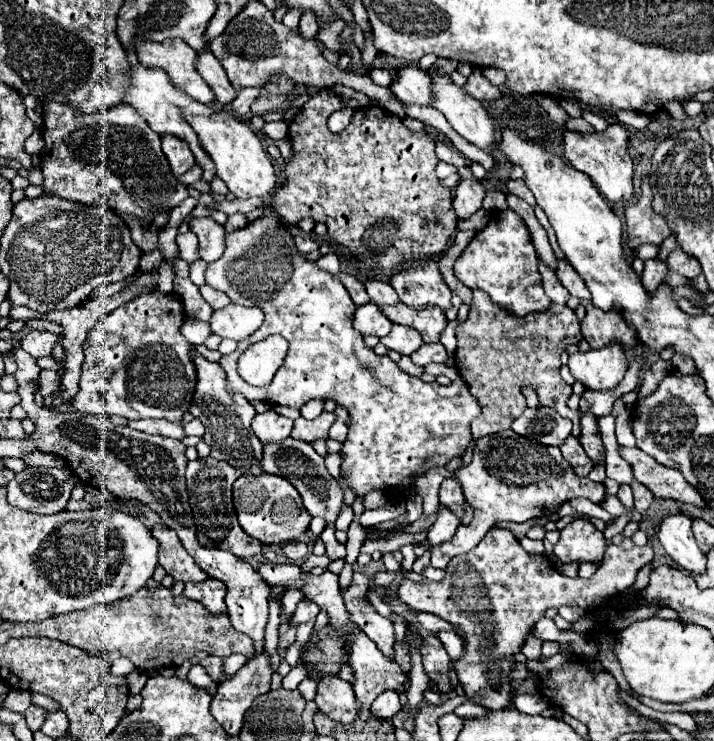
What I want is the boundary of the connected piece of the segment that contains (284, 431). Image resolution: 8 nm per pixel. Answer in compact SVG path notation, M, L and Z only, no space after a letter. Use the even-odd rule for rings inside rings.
M274 410L264 414L256 414L252 420L252 430L260 438L262 444L278 444L280 440L288 438L292 432L294 422L286 416L278 416Z

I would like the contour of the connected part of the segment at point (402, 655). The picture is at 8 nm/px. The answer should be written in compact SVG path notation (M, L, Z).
M404 640L404 642L396 642L396 656L394 656L394 660L398 662L398 666L402 668L402 672L404 674L408 674L410 672L410 654L408 654L408 640Z

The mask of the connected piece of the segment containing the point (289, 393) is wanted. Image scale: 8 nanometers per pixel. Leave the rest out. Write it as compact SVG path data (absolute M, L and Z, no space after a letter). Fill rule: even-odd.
M262 216L256 222L244 226L242 230L226 234L226 250L220 260L208 264L206 268L206 284L226 292L228 296L240 296L242 304L252 304L262 308L264 324L250 338L238 342L236 352L222 356L220 366L226 372L226 390L234 394L242 394L246 400L262 400L270 404L280 404L288 408L300 410L308 400L332 400L336 406L342 406L350 414L350 428L342 450L340 478L346 486L350 486L356 496L366 496L372 490L382 490L390 494L390 488L402 488L406 478L414 482L424 476L434 466L446 466L450 460L460 458L466 452L470 436L470 422L482 414L478 398L472 396L466 382L462 378L454 380L450 386L442 386L438 382L422 382L398 368L398 364L390 356L378 356L372 348L364 344L362 334L352 326L354 322L354 302L350 300L348 290L342 282L324 270L318 270L314 262L308 262L302 252L294 248L292 234L282 226L282 222L274 216ZM254 296L270 296L268 300L256 302ZM270 334L280 334L290 342L284 364L274 374L274 380L268 386L256 388L242 380L236 370L238 356L254 342L264 340Z

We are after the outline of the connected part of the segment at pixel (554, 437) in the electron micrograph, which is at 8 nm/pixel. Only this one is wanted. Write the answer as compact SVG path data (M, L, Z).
M540 406L538 410L526 408L524 414L512 422L512 430L546 446L562 446L570 436L572 422L552 412L550 408Z

